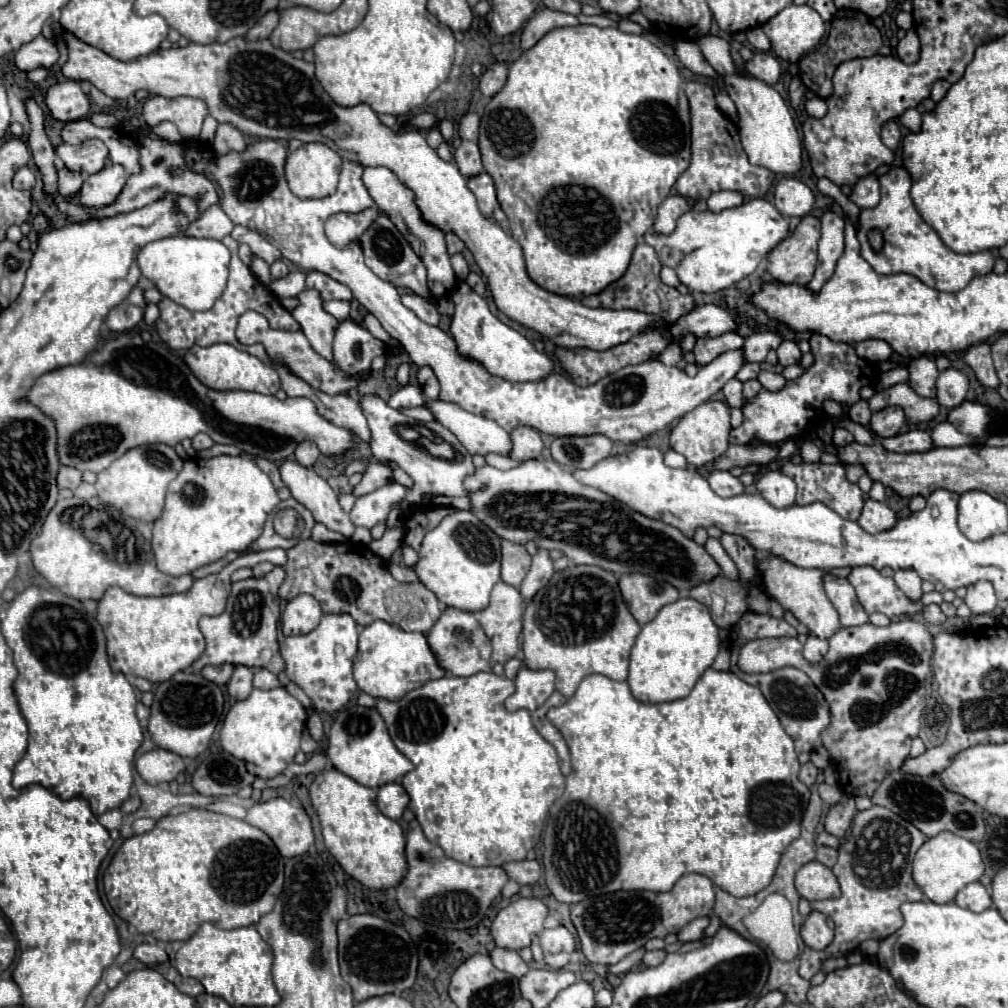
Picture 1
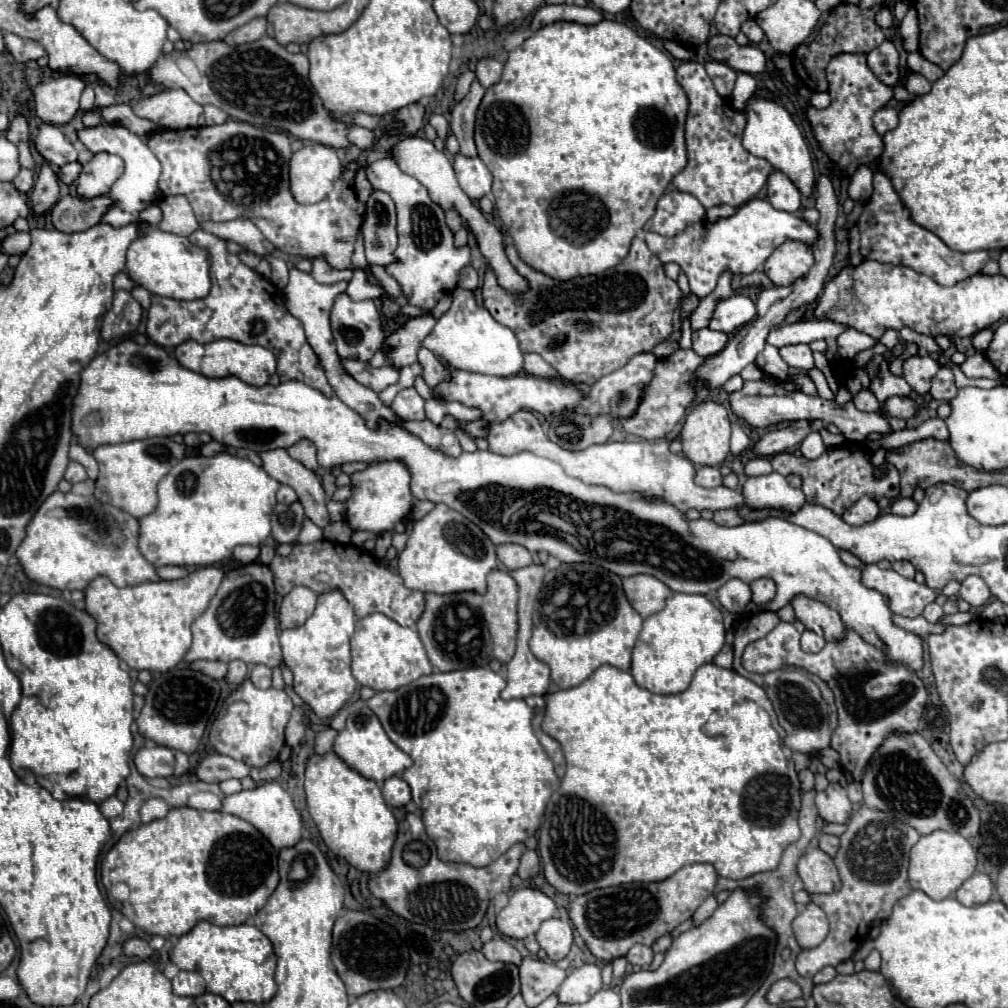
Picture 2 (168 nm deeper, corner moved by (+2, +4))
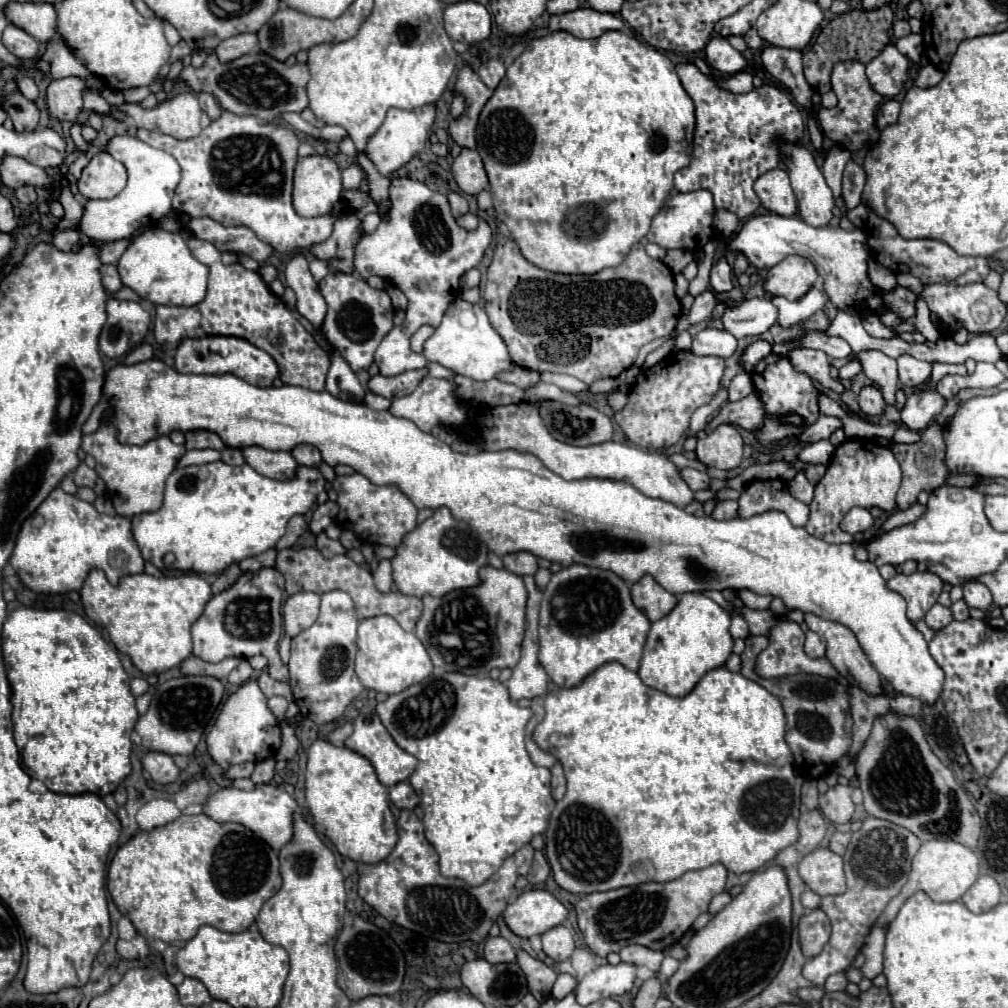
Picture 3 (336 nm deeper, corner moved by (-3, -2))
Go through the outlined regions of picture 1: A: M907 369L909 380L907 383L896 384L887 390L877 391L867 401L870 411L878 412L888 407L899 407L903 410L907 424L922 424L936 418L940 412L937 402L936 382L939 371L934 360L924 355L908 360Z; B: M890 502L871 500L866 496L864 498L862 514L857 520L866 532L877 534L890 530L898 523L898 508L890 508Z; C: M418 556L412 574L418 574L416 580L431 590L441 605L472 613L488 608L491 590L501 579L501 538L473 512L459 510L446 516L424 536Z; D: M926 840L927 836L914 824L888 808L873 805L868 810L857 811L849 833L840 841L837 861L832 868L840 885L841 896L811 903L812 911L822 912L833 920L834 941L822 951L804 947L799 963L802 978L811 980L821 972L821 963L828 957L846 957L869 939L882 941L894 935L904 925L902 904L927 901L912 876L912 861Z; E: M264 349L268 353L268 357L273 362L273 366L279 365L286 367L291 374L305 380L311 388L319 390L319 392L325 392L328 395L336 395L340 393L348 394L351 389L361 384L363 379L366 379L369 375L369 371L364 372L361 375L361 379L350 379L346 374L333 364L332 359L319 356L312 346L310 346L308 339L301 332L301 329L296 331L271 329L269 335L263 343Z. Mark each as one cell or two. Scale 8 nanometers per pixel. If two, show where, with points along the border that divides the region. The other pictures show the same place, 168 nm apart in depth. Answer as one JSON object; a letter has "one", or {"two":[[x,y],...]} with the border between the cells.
{"A":{"two":[[907,382],[919,395],[936,399]]},"B":"one","C":"one","D":"one","E":"one"}

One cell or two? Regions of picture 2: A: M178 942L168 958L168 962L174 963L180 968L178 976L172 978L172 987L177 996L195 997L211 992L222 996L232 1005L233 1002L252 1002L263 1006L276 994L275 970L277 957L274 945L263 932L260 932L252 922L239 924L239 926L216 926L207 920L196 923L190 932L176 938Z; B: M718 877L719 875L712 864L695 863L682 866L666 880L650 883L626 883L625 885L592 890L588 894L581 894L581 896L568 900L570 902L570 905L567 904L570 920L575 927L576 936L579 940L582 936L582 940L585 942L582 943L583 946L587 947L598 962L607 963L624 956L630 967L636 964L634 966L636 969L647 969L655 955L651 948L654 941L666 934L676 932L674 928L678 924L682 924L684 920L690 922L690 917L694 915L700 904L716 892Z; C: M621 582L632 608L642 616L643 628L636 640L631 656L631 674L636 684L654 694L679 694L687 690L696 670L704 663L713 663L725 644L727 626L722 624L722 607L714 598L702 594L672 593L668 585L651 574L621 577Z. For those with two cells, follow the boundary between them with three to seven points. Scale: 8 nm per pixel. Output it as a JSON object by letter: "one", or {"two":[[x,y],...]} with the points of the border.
{"A":{"two":[[180,971],[182,969],[195,971],[202,978],[207,990]]},"B":{"two":[[650,947],[643,943],[636,943],[625,954],[625,957]]},"C":{"two":[[673,593],[661,609],[643,619]]}}

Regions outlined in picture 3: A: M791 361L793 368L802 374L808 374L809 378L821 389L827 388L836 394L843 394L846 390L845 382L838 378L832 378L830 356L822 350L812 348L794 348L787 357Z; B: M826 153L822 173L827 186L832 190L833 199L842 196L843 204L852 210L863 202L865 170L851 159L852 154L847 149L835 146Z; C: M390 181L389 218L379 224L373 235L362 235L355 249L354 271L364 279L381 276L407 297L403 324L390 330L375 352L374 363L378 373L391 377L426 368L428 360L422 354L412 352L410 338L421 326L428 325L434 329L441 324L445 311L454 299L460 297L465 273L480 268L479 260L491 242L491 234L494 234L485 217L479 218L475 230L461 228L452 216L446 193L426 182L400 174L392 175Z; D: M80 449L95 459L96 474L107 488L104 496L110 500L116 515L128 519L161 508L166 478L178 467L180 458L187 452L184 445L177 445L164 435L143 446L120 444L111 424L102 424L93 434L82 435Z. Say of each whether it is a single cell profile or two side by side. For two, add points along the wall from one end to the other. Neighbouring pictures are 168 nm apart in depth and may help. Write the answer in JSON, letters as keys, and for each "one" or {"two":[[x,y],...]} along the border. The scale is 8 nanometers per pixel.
{"A":"one","B":{"two":[[850,158],[841,174],[842,195]]},"C":"one","D":"one"}

